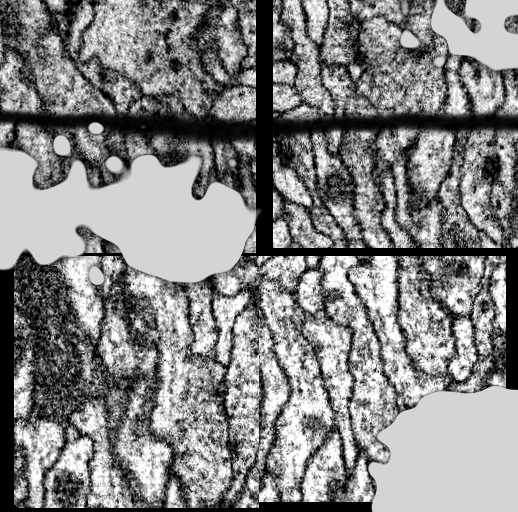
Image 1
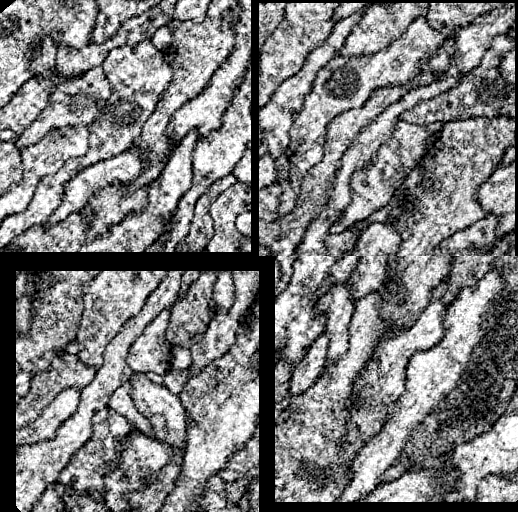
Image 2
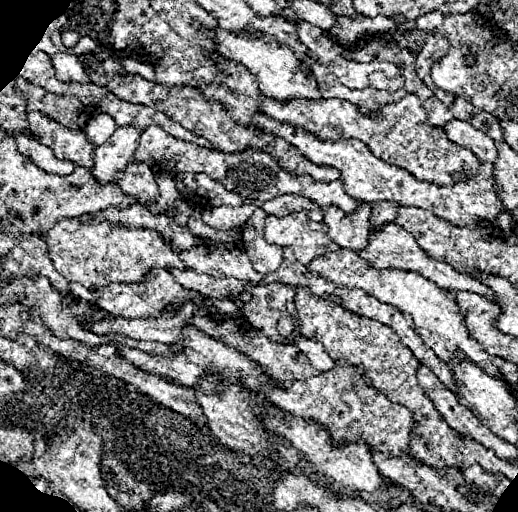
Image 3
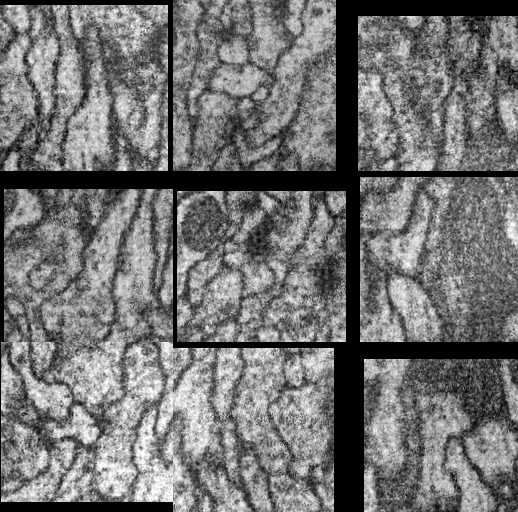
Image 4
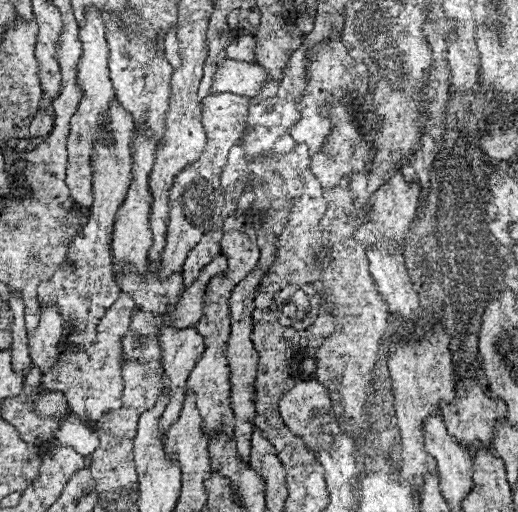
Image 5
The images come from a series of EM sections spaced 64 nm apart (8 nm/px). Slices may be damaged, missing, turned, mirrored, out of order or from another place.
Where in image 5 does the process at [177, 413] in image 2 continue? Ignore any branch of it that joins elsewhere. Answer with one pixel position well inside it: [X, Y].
[246, 80]

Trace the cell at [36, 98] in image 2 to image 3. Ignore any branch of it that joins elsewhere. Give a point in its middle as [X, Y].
[341, 3]

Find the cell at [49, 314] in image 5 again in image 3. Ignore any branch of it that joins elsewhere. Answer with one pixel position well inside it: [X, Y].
[459, 131]

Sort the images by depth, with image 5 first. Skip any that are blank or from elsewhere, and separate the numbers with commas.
5, 4, 3, 1, 2

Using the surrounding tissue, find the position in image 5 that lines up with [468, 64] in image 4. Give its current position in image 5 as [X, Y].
[456, 49]

